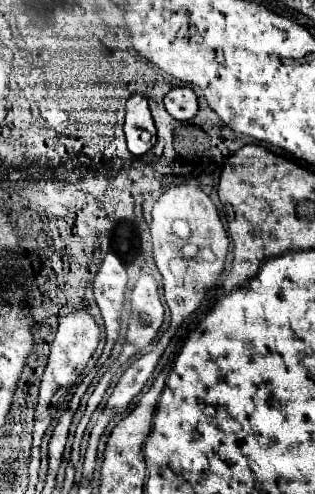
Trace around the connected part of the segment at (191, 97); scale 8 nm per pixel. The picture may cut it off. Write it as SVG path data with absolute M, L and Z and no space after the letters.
M175 87L165 95L165 109L181 123L191 121L197 115L197 95L189 87Z

